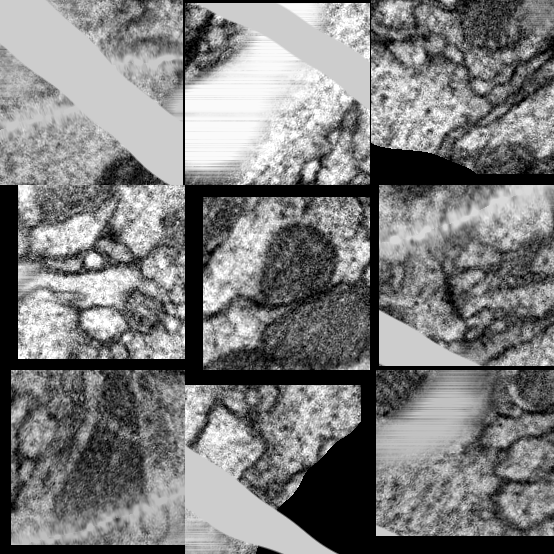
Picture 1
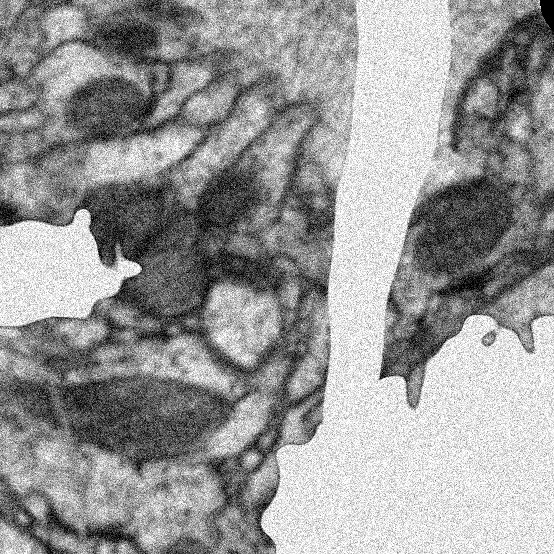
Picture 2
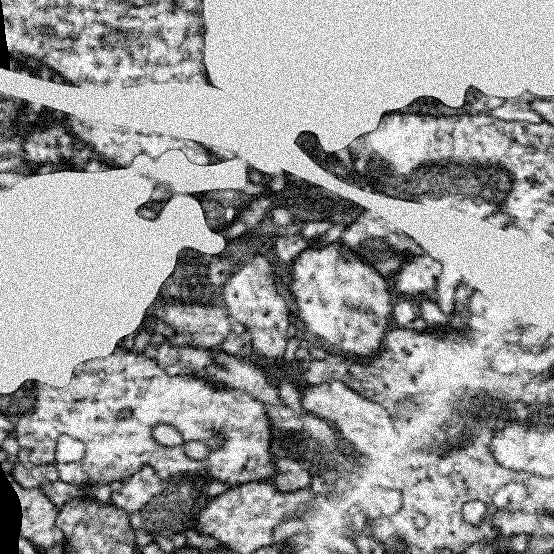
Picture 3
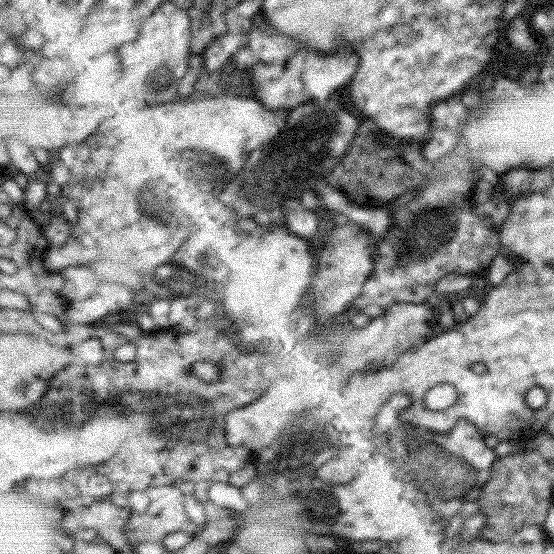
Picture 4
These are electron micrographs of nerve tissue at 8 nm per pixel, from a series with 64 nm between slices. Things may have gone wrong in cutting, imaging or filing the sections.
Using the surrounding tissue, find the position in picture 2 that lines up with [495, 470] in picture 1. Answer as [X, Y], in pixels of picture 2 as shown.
[230, 84]

